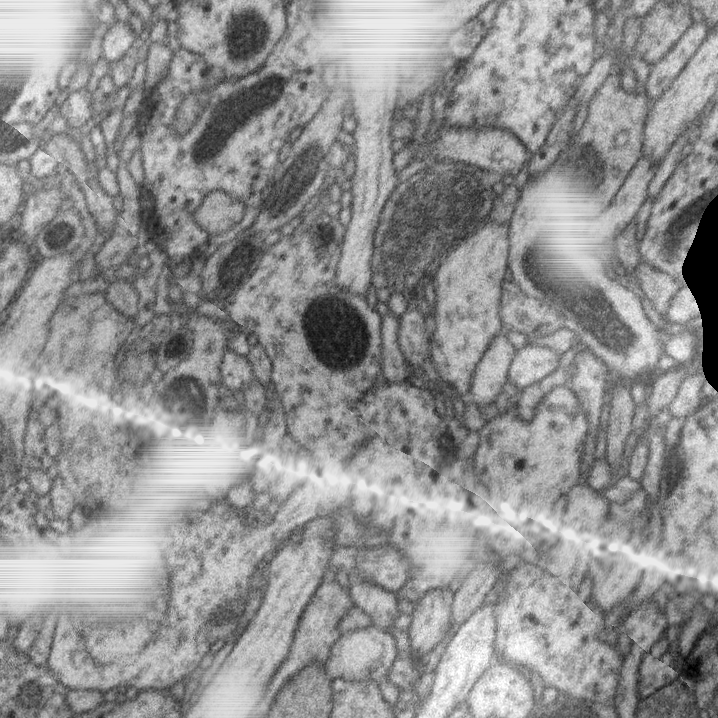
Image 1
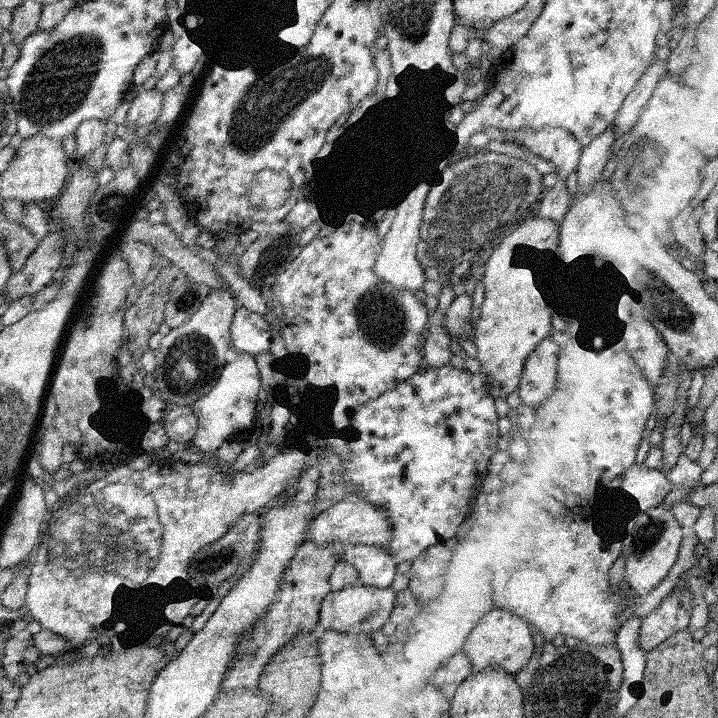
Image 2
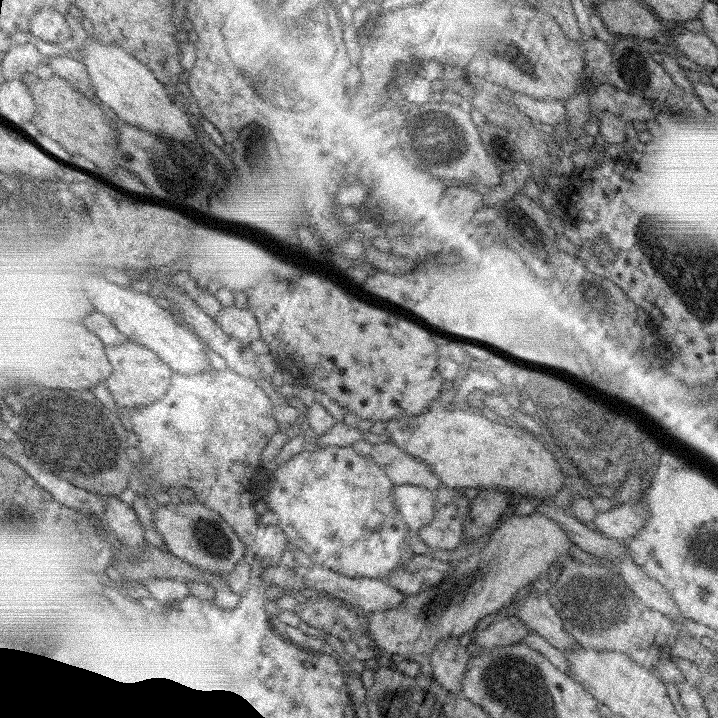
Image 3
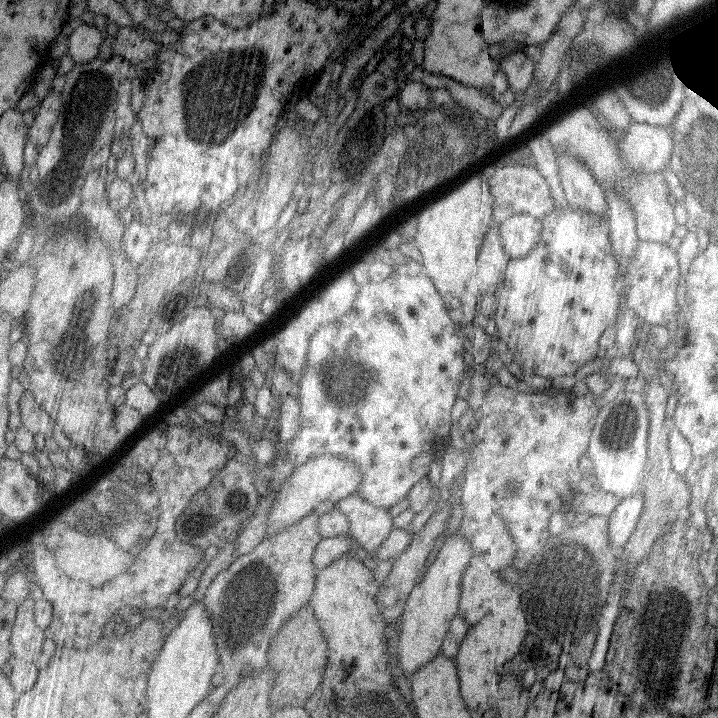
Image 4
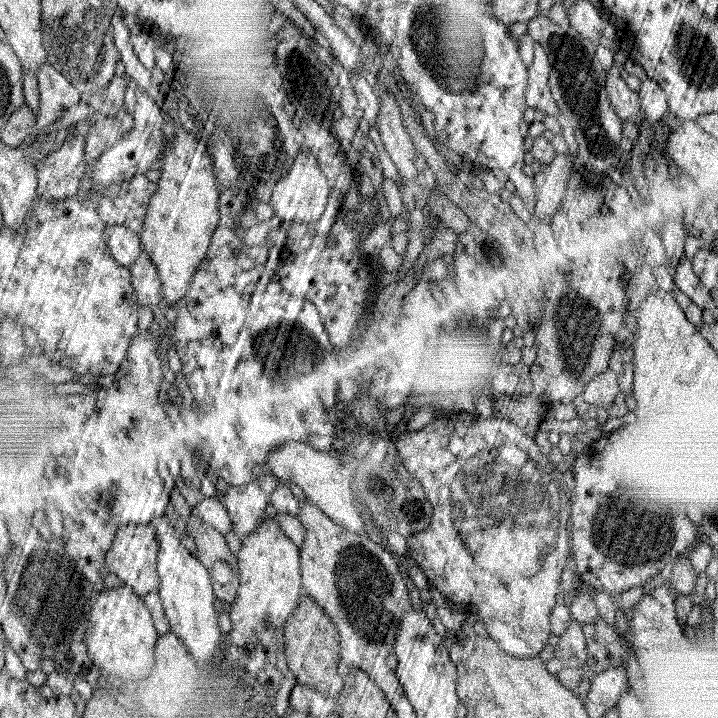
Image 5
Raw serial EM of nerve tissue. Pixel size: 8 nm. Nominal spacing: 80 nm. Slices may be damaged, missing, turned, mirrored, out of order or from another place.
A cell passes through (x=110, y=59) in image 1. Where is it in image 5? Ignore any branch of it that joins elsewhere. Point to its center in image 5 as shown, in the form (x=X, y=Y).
(x=583, y=17)

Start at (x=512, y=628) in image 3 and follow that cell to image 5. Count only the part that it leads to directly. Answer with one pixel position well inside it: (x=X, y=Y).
(x=19, y=126)

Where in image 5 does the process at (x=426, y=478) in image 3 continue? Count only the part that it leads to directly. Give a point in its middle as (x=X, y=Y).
(x=145, y=285)

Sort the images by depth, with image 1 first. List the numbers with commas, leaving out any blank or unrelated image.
1, 2, 3, 4, 5

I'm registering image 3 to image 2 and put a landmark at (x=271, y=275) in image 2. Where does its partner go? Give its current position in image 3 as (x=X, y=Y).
(x=516, y=233)

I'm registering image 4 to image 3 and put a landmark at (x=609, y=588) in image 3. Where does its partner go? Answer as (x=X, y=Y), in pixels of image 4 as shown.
(x=581, y=63)

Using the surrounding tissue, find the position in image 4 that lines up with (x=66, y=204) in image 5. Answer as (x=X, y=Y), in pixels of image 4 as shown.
(x=571, y=201)

